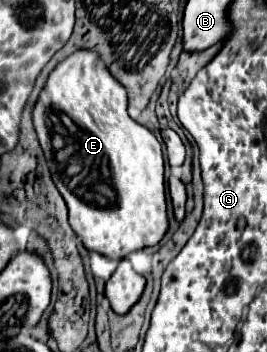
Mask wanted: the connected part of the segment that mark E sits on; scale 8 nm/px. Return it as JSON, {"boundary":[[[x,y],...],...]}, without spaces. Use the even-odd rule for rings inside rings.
{"boundary":[[[77,49],[57,63],[33,105],[31,119],[51,179],[67,203],[69,225],[89,251],[123,259],[137,249],[157,245],[161,241],[169,227],[163,185],[163,149],[147,127],[129,117],[127,91],[109,73],[99,53],[91,49]]]}

